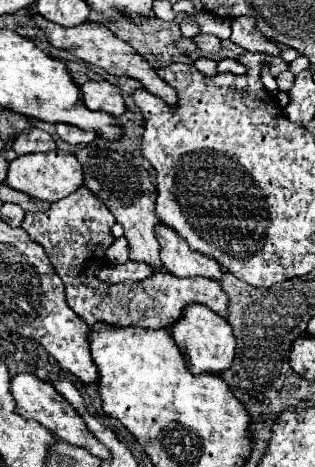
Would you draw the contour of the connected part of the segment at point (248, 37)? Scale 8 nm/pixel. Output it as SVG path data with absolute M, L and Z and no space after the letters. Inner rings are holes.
M250 17L232 19L230 41L240 45L246 51L260 51L260 53L280 55L280 49L272 41L268 41L262 33L256 31L256 25L254 25L254 21Z

